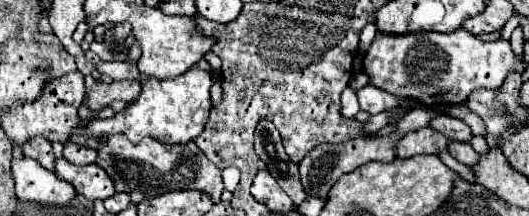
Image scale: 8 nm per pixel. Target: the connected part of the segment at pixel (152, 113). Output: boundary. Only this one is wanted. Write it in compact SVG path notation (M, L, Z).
M190 68L182 76L160 80L160 78L146 78L142 80L142 94L126 106L126 110L118 112L114 118L108 120L96 120L94 136L100 136L104 132L122 132L126 134L134 144L138 144L142 138L152 136L160 142L188 142L200 136L204 130L204 124L208 120L212 100L210 100L210 86L212 86L212 74L200 68Z

